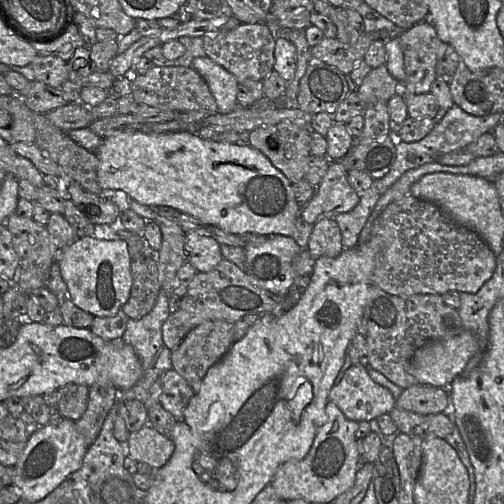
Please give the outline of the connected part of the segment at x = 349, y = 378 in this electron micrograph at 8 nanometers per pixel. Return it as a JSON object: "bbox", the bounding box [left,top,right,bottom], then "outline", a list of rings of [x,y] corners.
{"bbox":[329,364,396,422],"outline":[[[353,364],[329,393],[333,402],[349,420],[361,422],[389,414],[396,399],[385,387],[374,382],[366,367]]]}

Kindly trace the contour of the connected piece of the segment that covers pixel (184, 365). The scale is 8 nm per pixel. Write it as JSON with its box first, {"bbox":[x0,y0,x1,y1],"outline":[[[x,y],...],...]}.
{"bbox":[172,320,234,393],"outline":[[[223,320],[203,322],[192,329],[172,351],[173,370],[183,377],[196,393],[207,371],[228,352],[234,342],[234,324]]]}

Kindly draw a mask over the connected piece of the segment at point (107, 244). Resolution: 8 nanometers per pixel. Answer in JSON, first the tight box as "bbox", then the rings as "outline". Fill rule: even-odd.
{"bbox":[57,237,132,317],"outline":[[[81,237],[60,249],[57,261],[70,299],[81,310],[97,317],[111,317],[128,301],[132,287],[132,259],[124,239]]]}

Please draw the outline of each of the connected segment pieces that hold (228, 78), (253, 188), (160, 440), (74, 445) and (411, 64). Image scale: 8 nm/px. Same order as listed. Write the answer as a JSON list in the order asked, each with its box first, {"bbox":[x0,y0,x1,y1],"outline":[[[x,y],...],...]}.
[{"bbox":[191,56,239,114],"outline":[[[208,56],[195,58],[191,67],[207,83],[216,100],[219,113],[227,114],[239,107],[237,102],[239,83],[233,74]]]},{"bbox":[95,130,302,237],"outline":[[[137,130],[117,131],[103,139],[102,144],[95,151],[98,158],[97,179],[103,190],[125,191],[131,199],[150,206],[169,206],[180,213],[189,214],[199,219],[205,226],[218,226],[228,233],[239,236],[269,236],[280,234],[292,237],[296,229],[296,221],[300,218],[302,205],[296,200],[292,182],[259,150],[249,144],[236,144],[228,142],[214,142],[201,138],[198,134],[189,131],[146,133]]]},{"bbox":[127,424,174,470],"outline":[[[146,424],[140,430],[129,433],[127,452],[136,462],[146,463],[154,470],[158,470],[172,457],[174,441]]]},{"bbox":[13,418,88,503],"outline":[[[63,418],[58,424],[40,426],[29,436],[26,446],[14,466],[13,485],[20,491],[20,499],[34,503],[45,498],[67,476],[77,471],[88,446],[75,421]]]},{"bbox":[399,21,440,94],"outline":[[[422,21],[410,28],[404,29],[399,34],[399,41],[404,56],[405,79],[401,83],[403,91],[413,94],[426,94],[431,92],[431,87],[436,79],[436,65],[439,59],[440,40],[435,27],[429,21]]]}]

